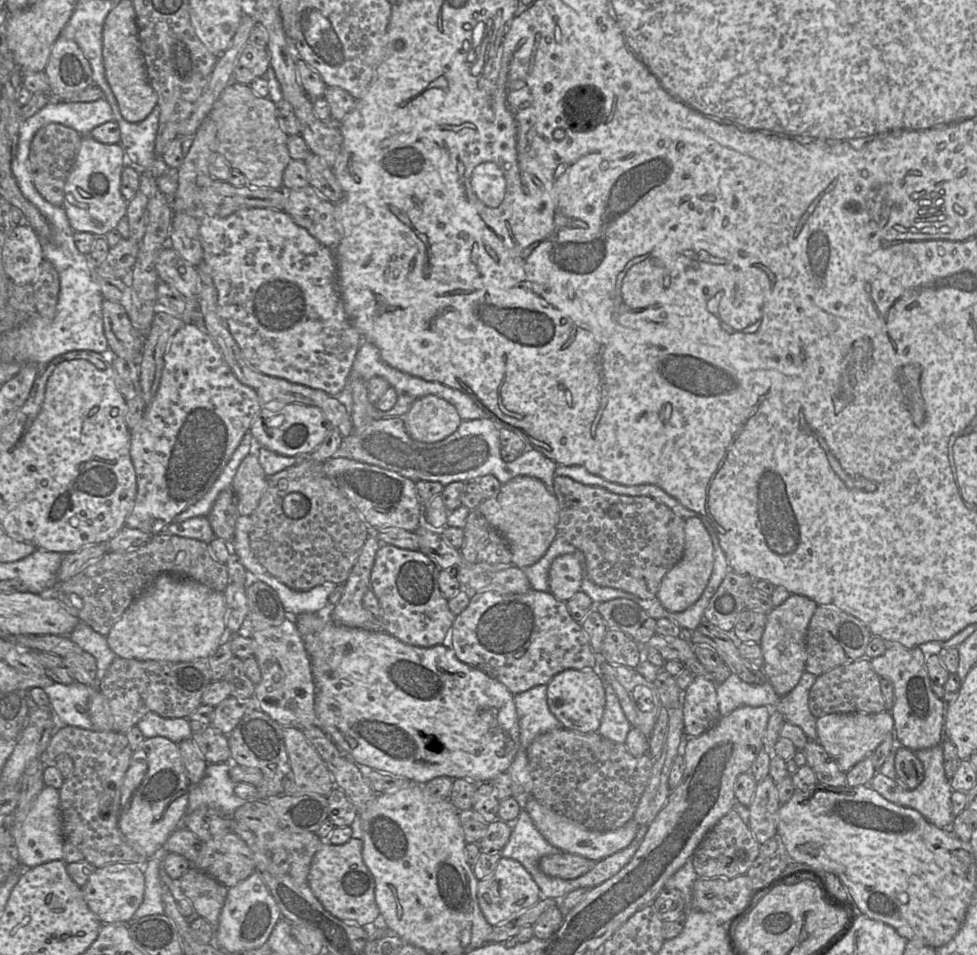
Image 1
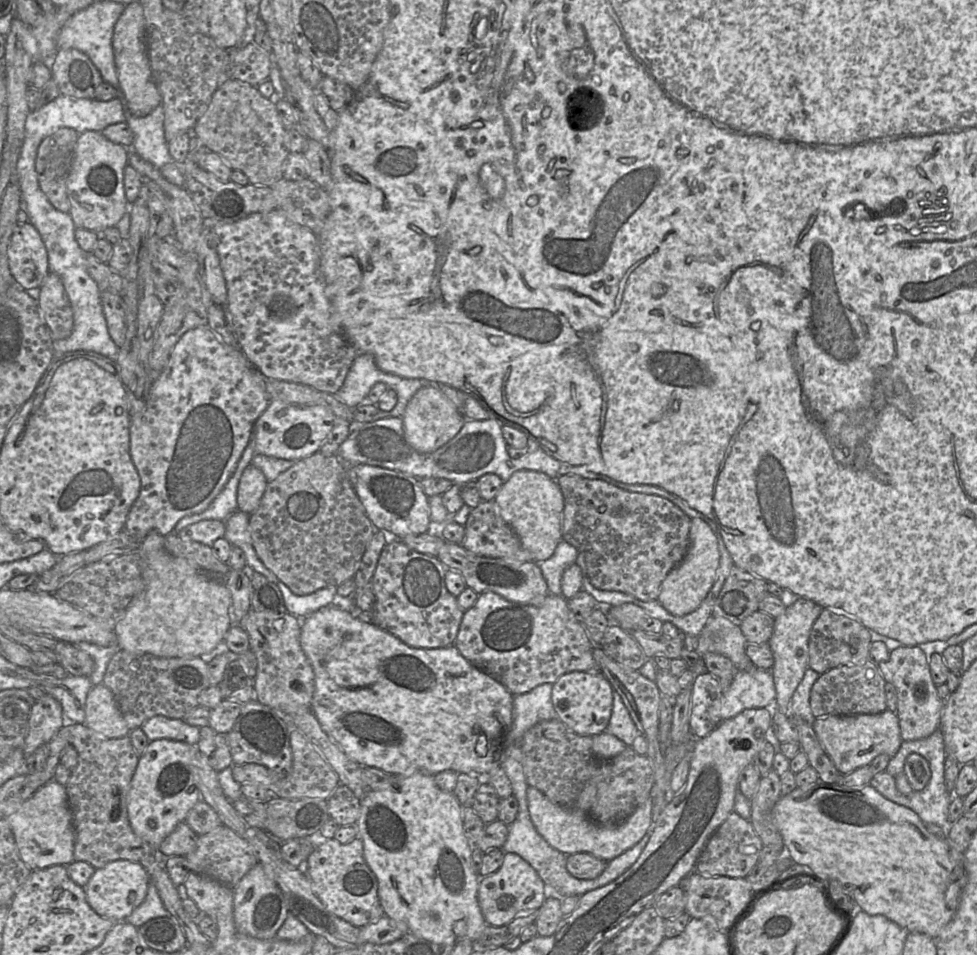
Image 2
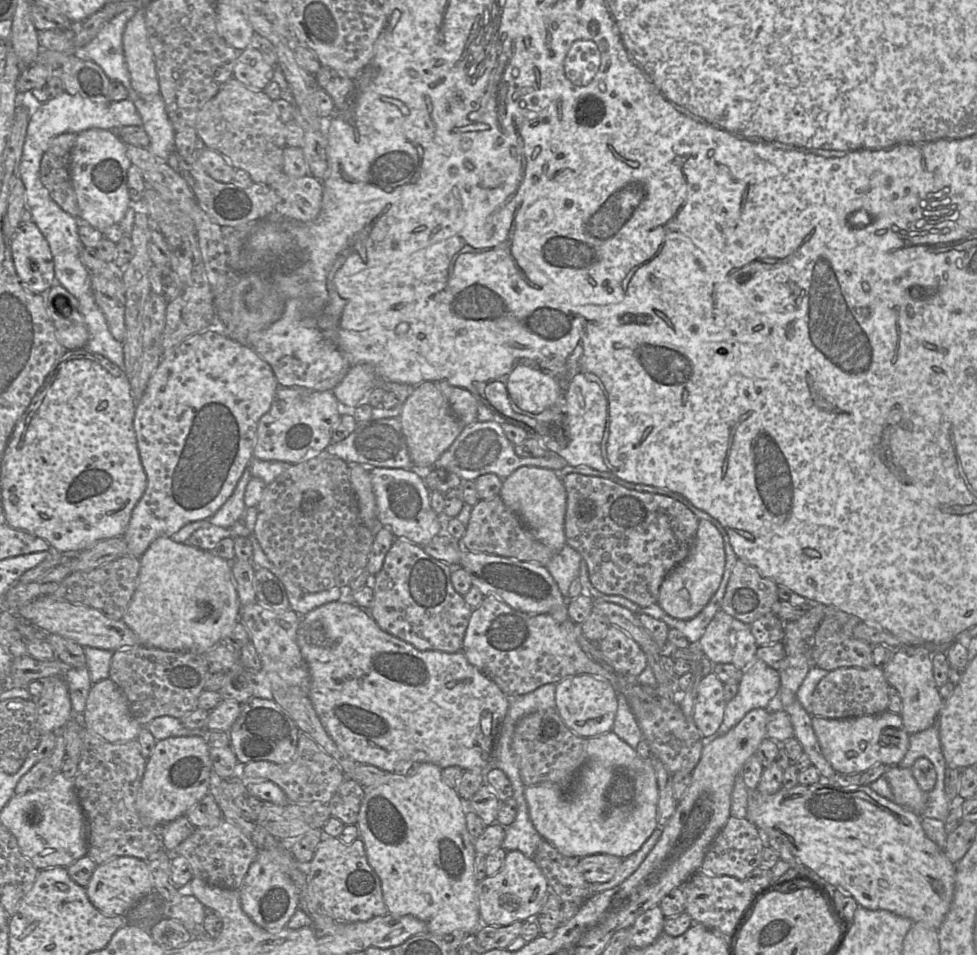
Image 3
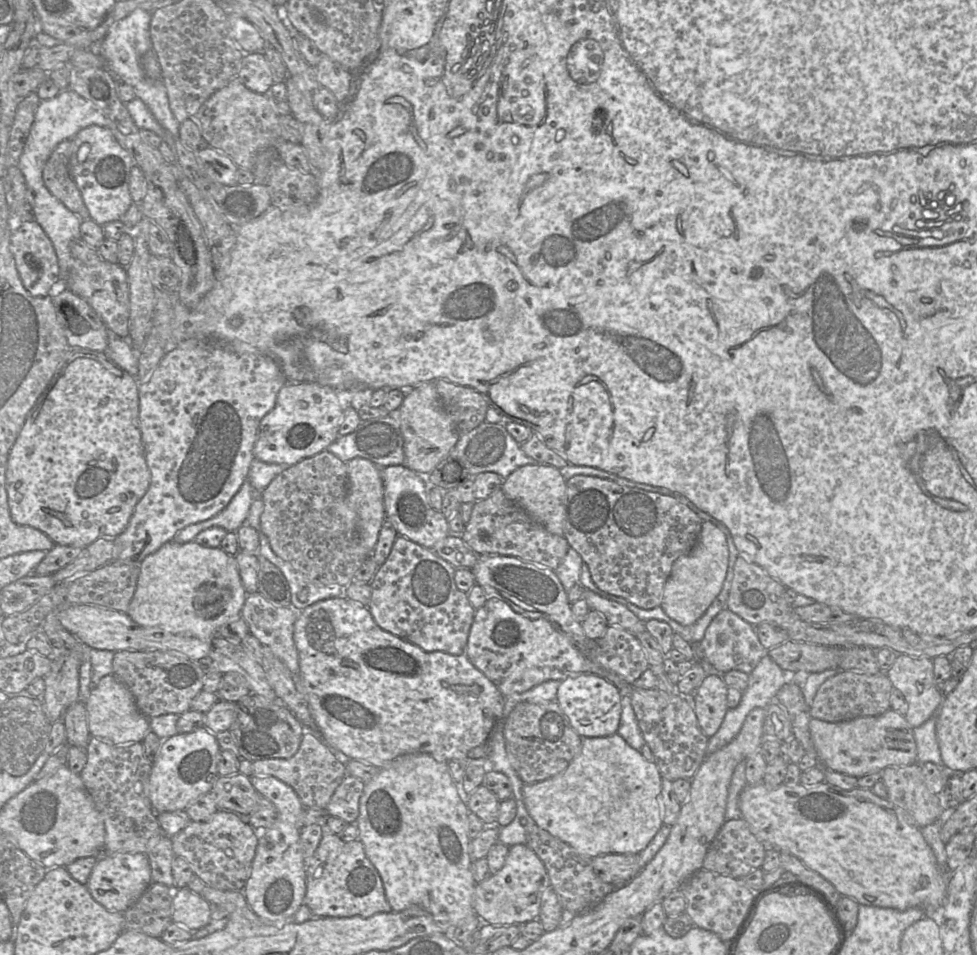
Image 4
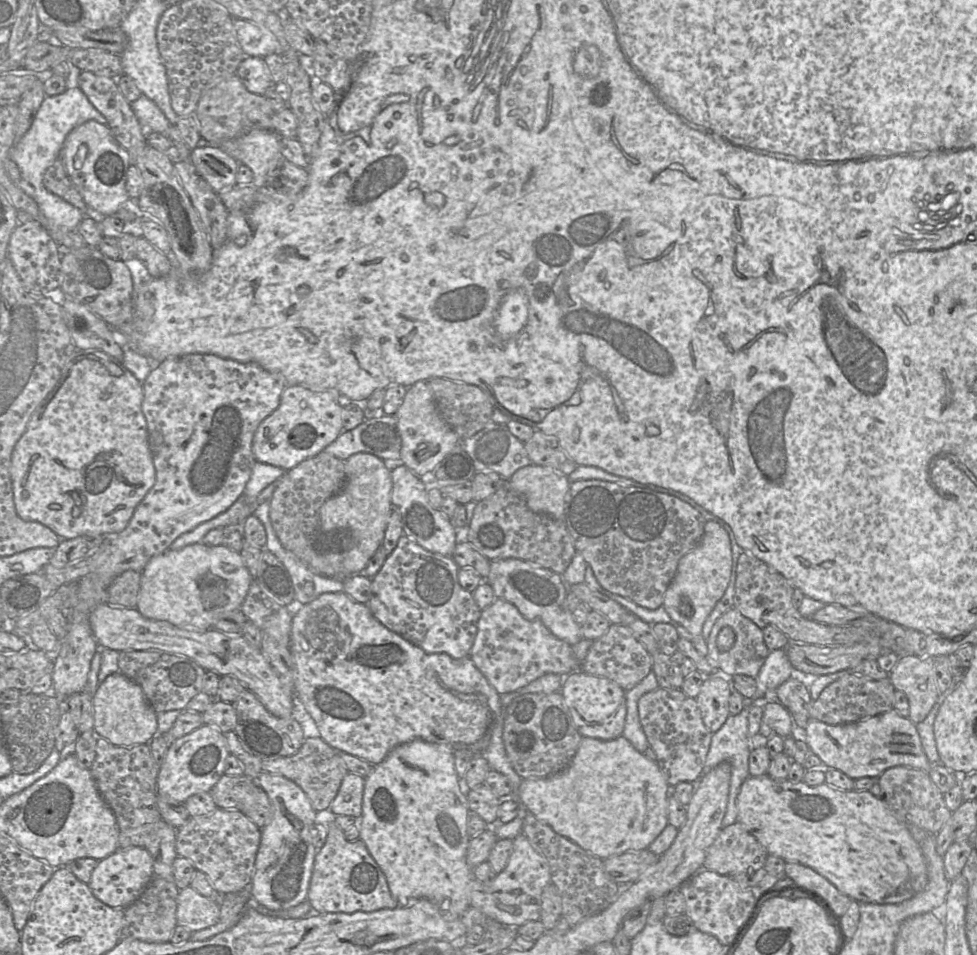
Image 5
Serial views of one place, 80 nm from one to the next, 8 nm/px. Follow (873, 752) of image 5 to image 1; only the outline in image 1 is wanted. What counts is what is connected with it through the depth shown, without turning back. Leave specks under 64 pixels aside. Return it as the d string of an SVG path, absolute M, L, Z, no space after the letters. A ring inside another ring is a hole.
M889 711L878 714L831 713L816 719L818 742L836 762L838 768L846 773L856 763L869 754L873 754L888 734L894 732L894 720Z

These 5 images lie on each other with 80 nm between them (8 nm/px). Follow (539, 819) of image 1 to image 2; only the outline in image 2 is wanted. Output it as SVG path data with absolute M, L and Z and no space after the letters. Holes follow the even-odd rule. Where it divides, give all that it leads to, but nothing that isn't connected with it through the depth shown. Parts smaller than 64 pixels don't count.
M588 780L571 807L552 803L535 787L528 787L527 801L531 821L537 832L554 849L571 855L585 852L606 862L632 848L646 834L652 823L653 801L649 797L625 820L617 825L602 825L590 818L590 809L597 797L597 785Z

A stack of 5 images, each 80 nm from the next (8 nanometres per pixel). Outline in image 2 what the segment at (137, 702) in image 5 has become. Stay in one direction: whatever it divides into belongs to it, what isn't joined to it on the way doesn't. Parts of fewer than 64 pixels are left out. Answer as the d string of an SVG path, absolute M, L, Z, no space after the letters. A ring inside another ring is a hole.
M102 683L93 686L85 702L85 721L82 723L106 738L129 736L113 693Z

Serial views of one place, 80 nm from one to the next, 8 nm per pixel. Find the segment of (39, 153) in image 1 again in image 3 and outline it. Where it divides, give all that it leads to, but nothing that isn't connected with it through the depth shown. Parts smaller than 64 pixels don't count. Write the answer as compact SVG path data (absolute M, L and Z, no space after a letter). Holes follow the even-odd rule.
M61 133L49 143L40 162L40 179L51 198L71 216L79 216L79 208L72 185L70 155L77 134Z

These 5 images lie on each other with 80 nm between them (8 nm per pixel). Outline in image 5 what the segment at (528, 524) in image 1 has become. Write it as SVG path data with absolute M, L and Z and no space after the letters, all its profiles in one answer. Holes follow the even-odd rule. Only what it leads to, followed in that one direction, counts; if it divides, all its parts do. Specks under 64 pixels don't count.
M531 464L518 469L510 478L511 488L522 496L527 506L536 513L543 513L555 519L562 519L566 508L569 480L562 472L549 466Z

